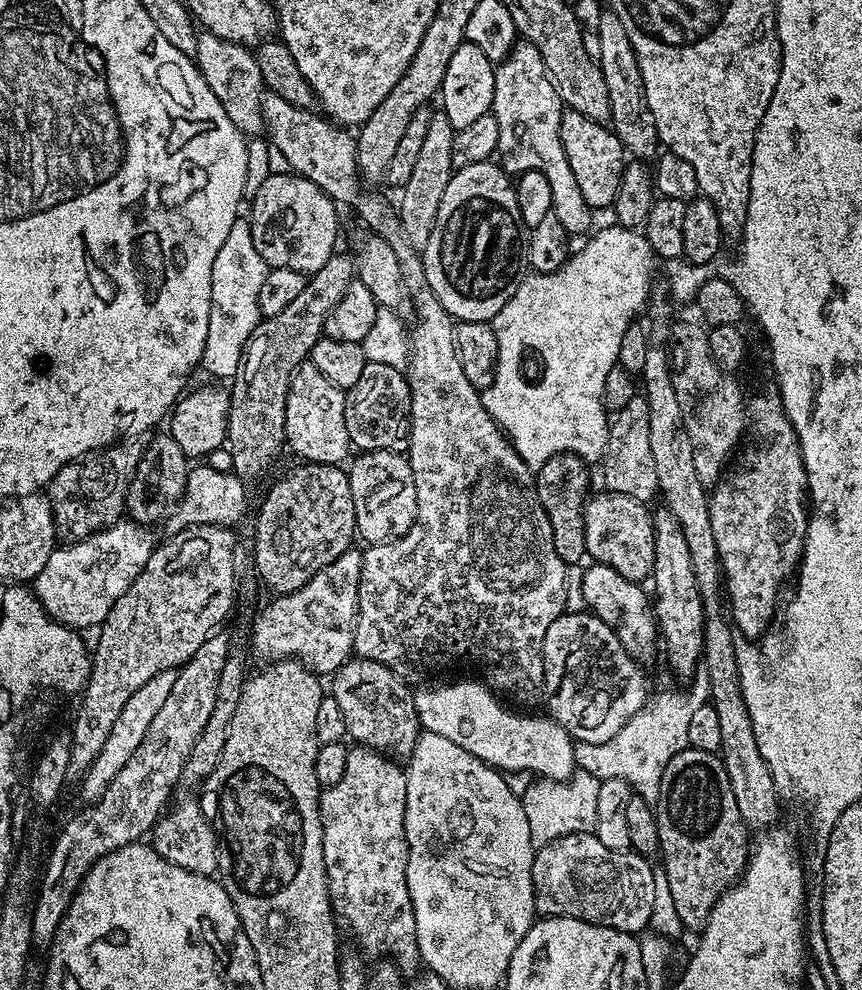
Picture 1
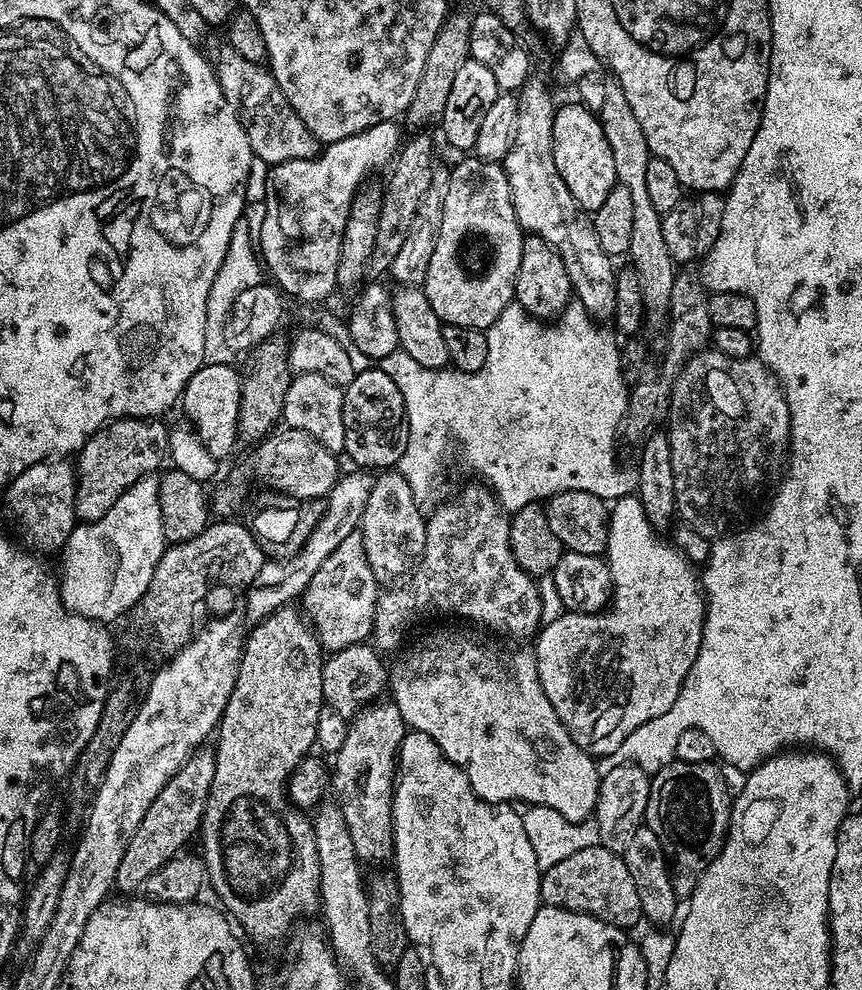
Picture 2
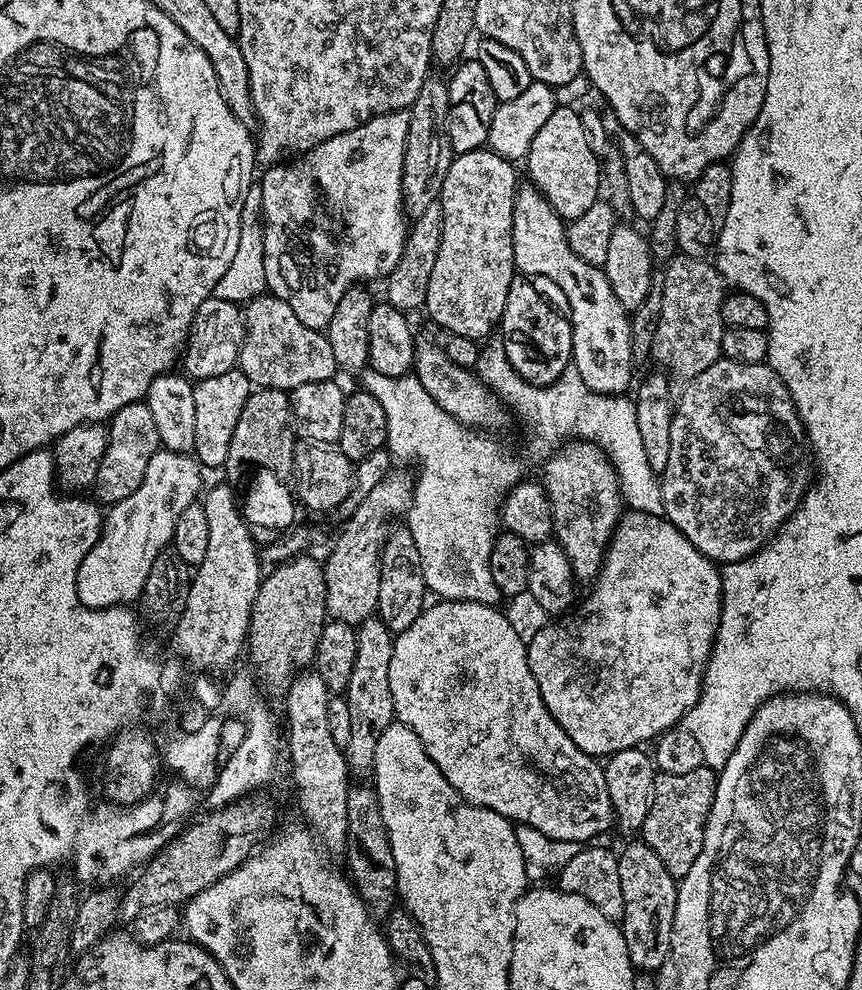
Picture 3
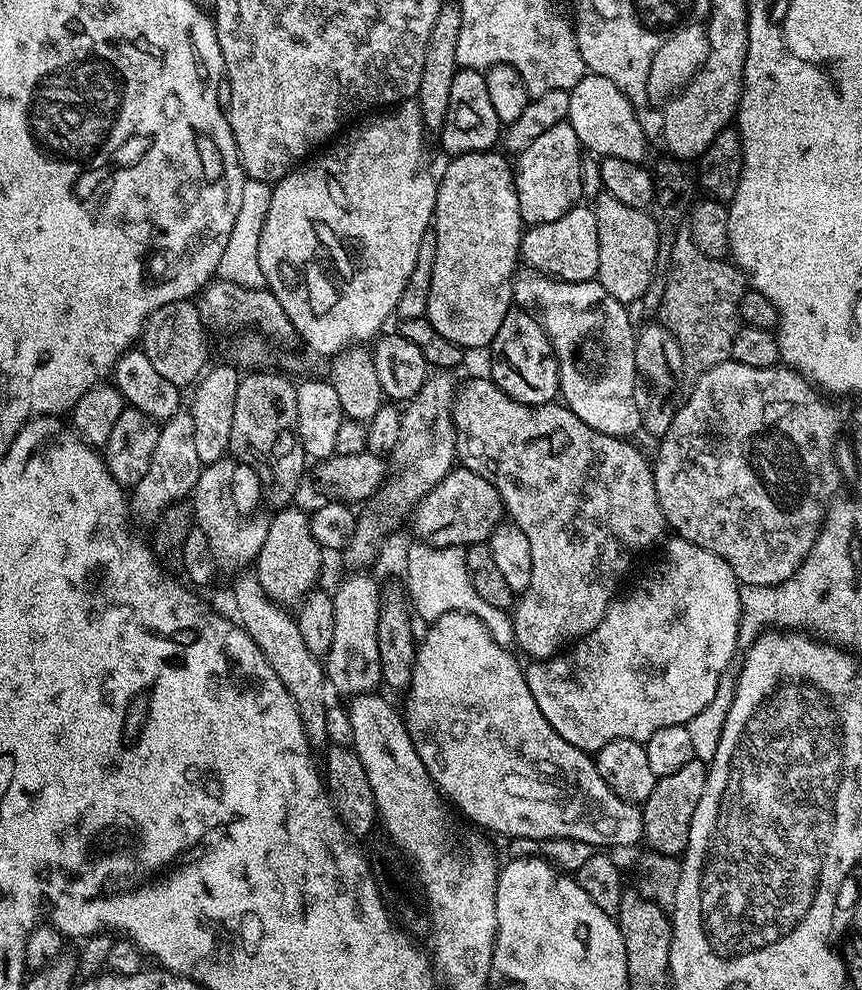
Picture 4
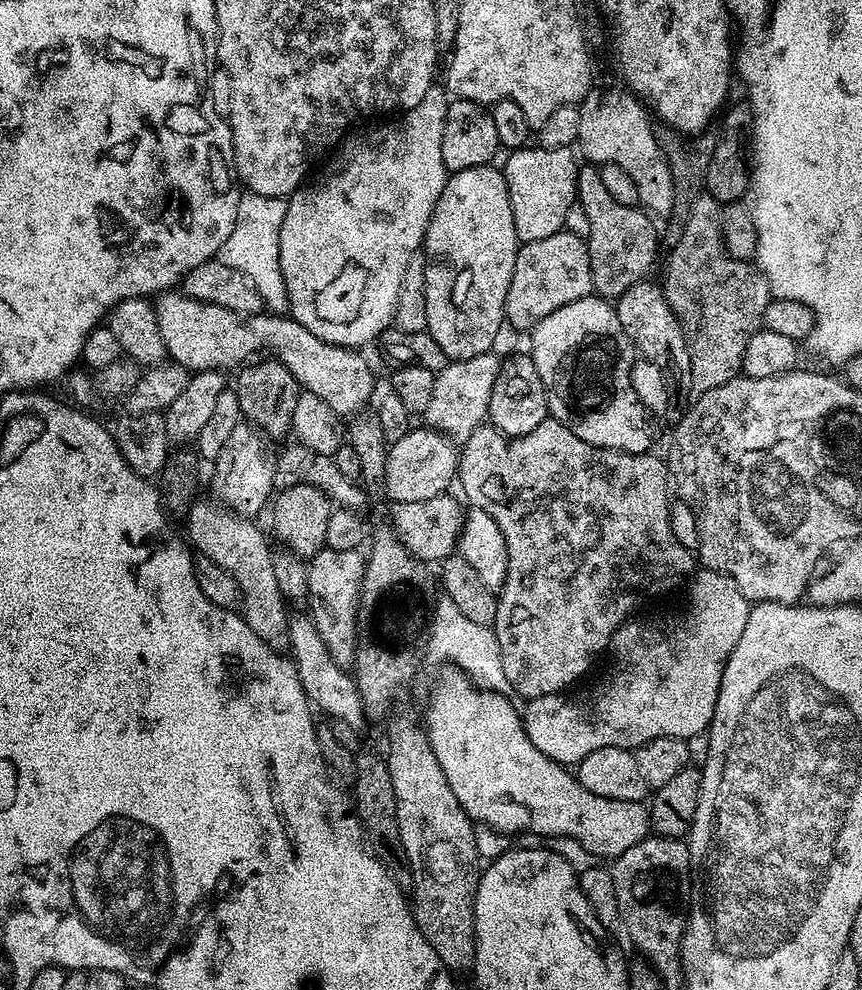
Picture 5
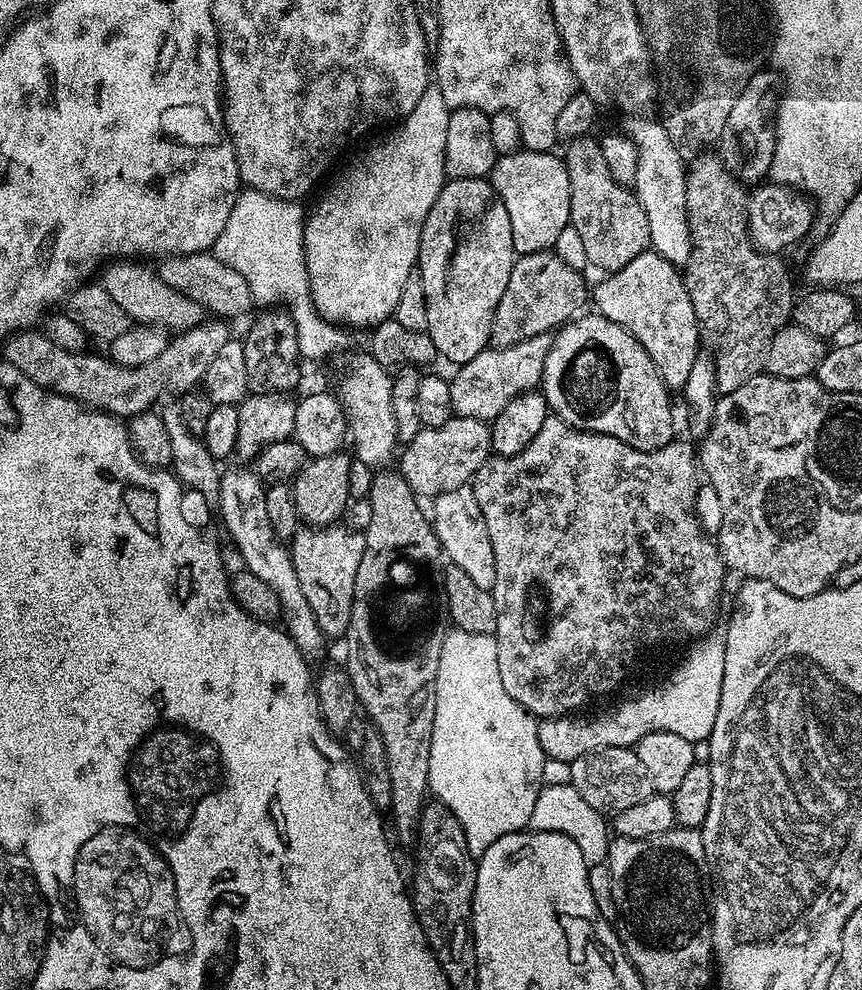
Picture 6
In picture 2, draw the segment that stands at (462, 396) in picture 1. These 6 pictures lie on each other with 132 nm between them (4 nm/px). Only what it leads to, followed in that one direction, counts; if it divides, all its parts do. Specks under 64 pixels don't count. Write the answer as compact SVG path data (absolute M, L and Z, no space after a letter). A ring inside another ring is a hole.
M221 46L216 60L214 56L214 67L225 101L235 108L240 125L246 130L253 157L264 159L271 166L287 160L308 160L317 155L318 142L314 134L310 134L302 118L294 114L290 102L286 102L286 94L282 94L278 82L263 63L246 62L233 48ZM472 484L469 488L462 489L460 496L446 501L445 504L439 504L437 503L431 509L431 511L433 510L432 516L430 512L427 517L428 529L426 530L424 554L420 557L407 581L407 583L409 582L408 588L393 587L388 590L393 590L393 592L388 592L385 596L384 593L377 595L376 613L371 634L375 647L384 654L392 651L395 653L405 643L404 635L423 616L436 615L461 616L464 619L461 621L471 622L473 625L483 626L485 629L495 630L497 633L509 632L512 636L535 637L542 624L540 592L536 589L537 581L528 573L523 572L514 558L510 546L511 523L492 489L487 486L479 488L478 485Z

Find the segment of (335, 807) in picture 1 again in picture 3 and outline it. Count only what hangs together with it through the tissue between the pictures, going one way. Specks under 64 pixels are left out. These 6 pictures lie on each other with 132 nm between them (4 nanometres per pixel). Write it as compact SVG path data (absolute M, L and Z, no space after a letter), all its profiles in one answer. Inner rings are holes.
M379 615L367 616L356 628L356 653L354 670L350 670L350 682L346 689L346 699L350 706L350 742L345 746L344 757L348 760L351 775L364 778L374 766L374 746L382 730L394 723L396 711L390 698L390 654L392 653L393 633Z

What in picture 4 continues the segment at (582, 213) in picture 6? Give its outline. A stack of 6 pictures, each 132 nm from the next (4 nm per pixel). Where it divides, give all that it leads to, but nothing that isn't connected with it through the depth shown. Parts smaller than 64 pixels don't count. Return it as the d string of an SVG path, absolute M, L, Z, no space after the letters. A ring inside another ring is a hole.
M604 194L594 204L598 218L598 274L600 285L625 306L632 306L641 299L651 276L654 274L655 259L658 253L658 226L655 215L642 208L631 208L626 202Z

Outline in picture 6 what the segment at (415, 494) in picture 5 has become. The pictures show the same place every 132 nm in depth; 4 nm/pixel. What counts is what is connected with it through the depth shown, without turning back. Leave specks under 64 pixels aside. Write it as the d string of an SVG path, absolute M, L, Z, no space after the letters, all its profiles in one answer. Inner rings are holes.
M453 415L452 419L437 428L421 427L420 433L403 445L402 453L398 458L398 464L400 460L398 471L401 476L406 478L406 482L417 497L435 498L441 496L446 490L458 490L465 487L478 469L488 461L491 452L492 430L485 421Z

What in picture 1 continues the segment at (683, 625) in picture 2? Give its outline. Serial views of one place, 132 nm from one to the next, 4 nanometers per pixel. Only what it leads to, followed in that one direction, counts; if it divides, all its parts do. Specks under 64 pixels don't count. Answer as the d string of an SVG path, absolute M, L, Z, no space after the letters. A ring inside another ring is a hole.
M591 614L559 616L546 630L542 661L542 692L546 700L548 696L551 719L565 728L573 741L610 742L650 699L640 668L606 622Z

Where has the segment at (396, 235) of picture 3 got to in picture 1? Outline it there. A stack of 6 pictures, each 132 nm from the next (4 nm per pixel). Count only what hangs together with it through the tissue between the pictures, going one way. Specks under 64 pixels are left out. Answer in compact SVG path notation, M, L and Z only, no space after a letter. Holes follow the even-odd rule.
M287 175L268 176L256 196L250 200L254 246L269 268L313 274L334 254L338 204L305 176Z

